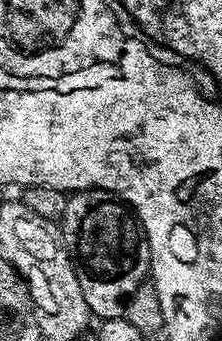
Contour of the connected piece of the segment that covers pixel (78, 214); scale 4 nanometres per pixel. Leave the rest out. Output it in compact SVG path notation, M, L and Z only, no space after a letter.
M80 189L69 194L60 232L70 250L70 260L84 291L84 303L88 303L91 314L102 321L121 318L126 312L127 299L147 280L150 271L150 244L141 221L114 194L104 189Z

